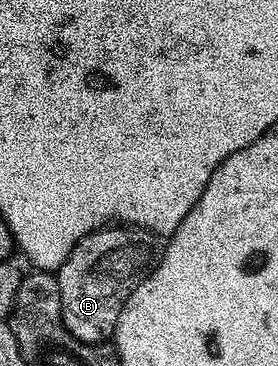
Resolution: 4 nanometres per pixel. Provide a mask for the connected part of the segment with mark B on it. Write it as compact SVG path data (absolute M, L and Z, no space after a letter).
M101 228L88 234L81 242L73 248L68 259L60 265L59 270L55 271L58 280L58 288L60 289L60 311L64 317L64 327L71 332L73 338L79 342L91 342L93 344L103 343L105 340L111 339L116 333L116 325L118 324L118 316L122 312L122 308L126 304L126 300L130 296L130 292L134 292L134 288L138 288L138 284L143 278L152 271L152 267L158 262L158 246L156 250L157 235L149 232L149 230L141 230L139 228L116 228L120 230L108 230L112 228Z

